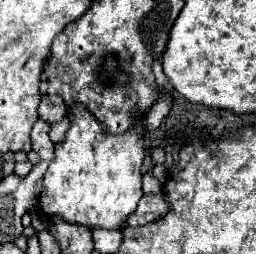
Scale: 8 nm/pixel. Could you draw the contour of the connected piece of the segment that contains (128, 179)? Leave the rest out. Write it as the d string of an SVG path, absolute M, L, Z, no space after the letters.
M69 108L71 128L63 144L55 146L55 158L43 176L39 210L47 216L59 216L69 224L87 226L91 230L123 230L127 218L135 212L141 190L141 160L145 158L143 122L127 134L105 134L95 124L87 108Z

